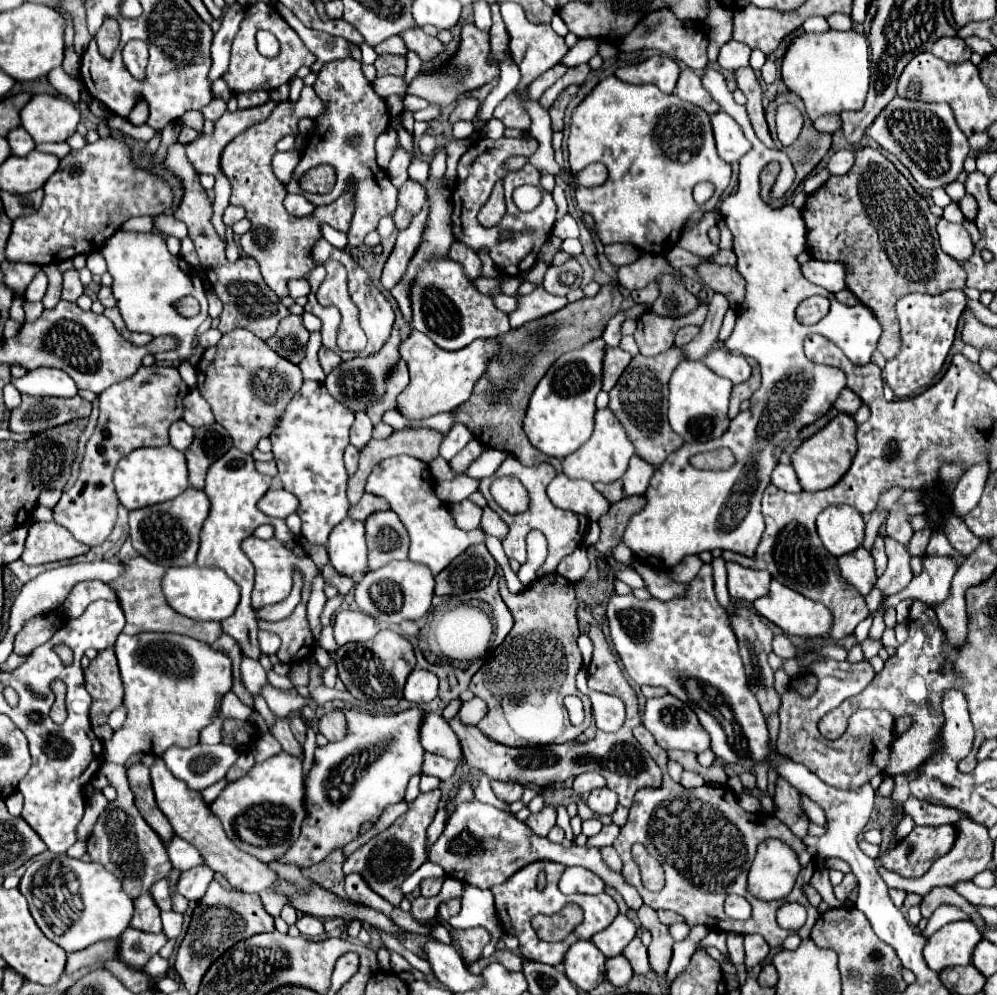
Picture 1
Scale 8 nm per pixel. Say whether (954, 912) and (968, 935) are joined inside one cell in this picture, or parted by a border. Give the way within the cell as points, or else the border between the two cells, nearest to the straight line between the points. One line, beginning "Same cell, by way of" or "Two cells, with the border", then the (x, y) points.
Two cells, with the border (927, 940), (934, 933), (936, 933), (938, 929), (944, 927), (944, 925), (947, 925), (948, 923), (954, 921), (968, 919)

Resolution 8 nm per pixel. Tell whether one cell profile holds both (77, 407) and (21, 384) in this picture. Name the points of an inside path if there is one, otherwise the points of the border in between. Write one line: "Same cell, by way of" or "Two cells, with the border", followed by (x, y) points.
Two cells, with the border (23, 394), (31, 395), (36, 399), (47, 399), (52, 397), (71, 399), (72, 397), (78, 396)

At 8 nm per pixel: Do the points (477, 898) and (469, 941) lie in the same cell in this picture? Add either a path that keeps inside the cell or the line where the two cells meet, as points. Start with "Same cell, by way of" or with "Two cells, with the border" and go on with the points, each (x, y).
Two cells, with the border (454, 930), (473, 929), (474, 927), (485, 927), (491, 933), (491, 943), (488, 943), (484, 947), (480, 958)

